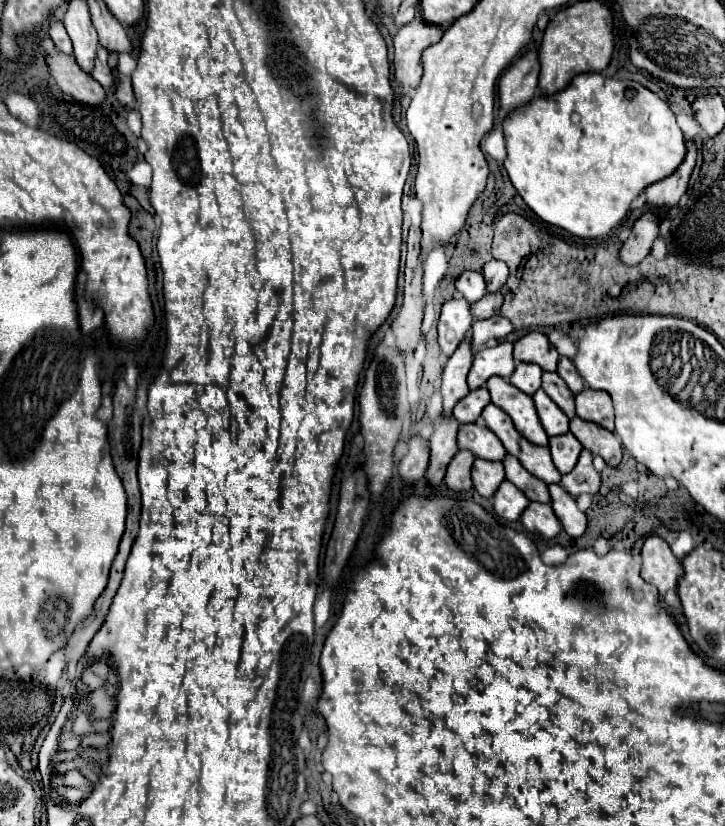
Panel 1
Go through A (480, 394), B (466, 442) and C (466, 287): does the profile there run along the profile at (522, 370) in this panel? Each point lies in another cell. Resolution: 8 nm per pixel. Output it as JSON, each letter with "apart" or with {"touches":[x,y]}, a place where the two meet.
{"A":"apart","B":"apart","C":"apart"}

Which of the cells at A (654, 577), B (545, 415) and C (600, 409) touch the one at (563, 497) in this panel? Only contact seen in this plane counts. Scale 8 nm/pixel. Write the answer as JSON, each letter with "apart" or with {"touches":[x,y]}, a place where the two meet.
{"A":"apart","B":"apart","C":"apart"}

